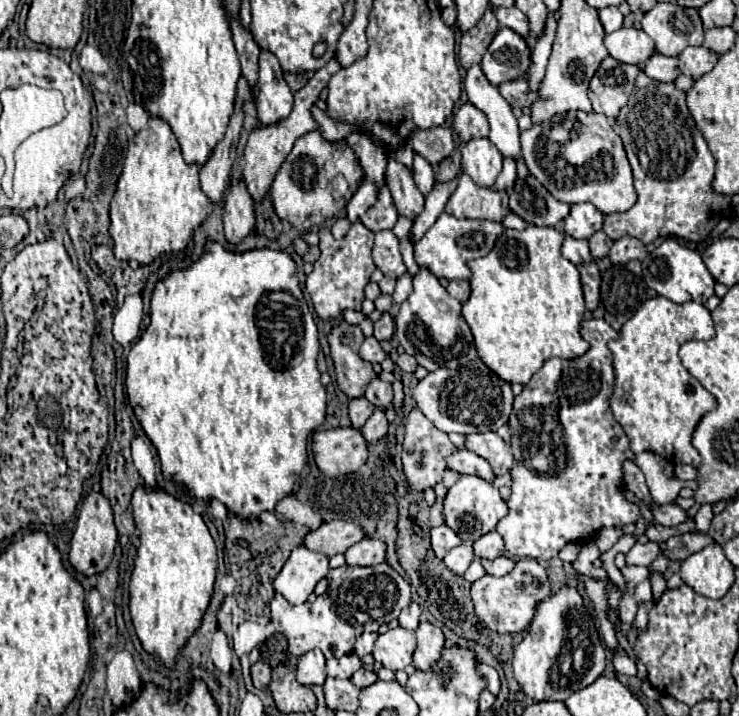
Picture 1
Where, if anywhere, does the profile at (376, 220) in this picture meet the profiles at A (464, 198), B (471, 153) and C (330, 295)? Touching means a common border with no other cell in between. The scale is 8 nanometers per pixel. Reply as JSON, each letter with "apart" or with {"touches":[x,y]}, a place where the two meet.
{"A":"apart","B":"apart","C":{"touches":[366,226]}}

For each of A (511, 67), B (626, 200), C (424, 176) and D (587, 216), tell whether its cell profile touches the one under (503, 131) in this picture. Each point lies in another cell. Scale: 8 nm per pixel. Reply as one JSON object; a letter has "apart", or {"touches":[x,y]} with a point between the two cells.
{"A":{"touches":[486,76]},"B":{"touches":[520,144]},"C":"apart","D":"apart"}

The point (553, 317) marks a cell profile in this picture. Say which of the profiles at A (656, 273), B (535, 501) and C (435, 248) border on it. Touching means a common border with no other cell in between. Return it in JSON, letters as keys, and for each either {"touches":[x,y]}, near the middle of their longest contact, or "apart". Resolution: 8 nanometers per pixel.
{"A":"apart","B":{"touches":[564,358]},"C":{"touches":[482,257]}}

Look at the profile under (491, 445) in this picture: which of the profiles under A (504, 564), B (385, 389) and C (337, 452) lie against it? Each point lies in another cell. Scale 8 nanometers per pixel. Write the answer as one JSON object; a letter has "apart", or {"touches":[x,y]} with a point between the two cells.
{"A":"apart","B":"apart","C":"apart"}

